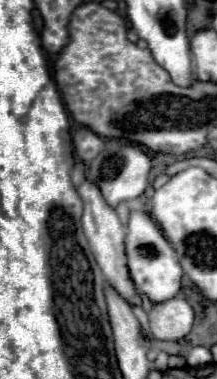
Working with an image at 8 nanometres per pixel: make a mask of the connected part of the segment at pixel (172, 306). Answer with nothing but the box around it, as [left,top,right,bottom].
[148,297,194,341]

